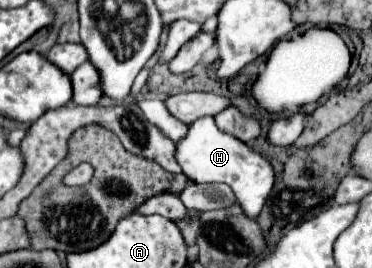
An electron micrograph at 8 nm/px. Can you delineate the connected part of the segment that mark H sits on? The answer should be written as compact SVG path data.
M209 116L199 118L197 122L189 124L187 136L183 136L175 146L175 158L177 158L179 166L185 170L185 176L193 182L229 184L231 190L235 192L237 204L241 206L241 210L245 210L245 214L249 214L249 218L259 216L259 212L265 204L265 198L269 196L269 192L273 188L271 164L263 156L253 152L247 144L237 140L235 136L217 130L215 120Z

